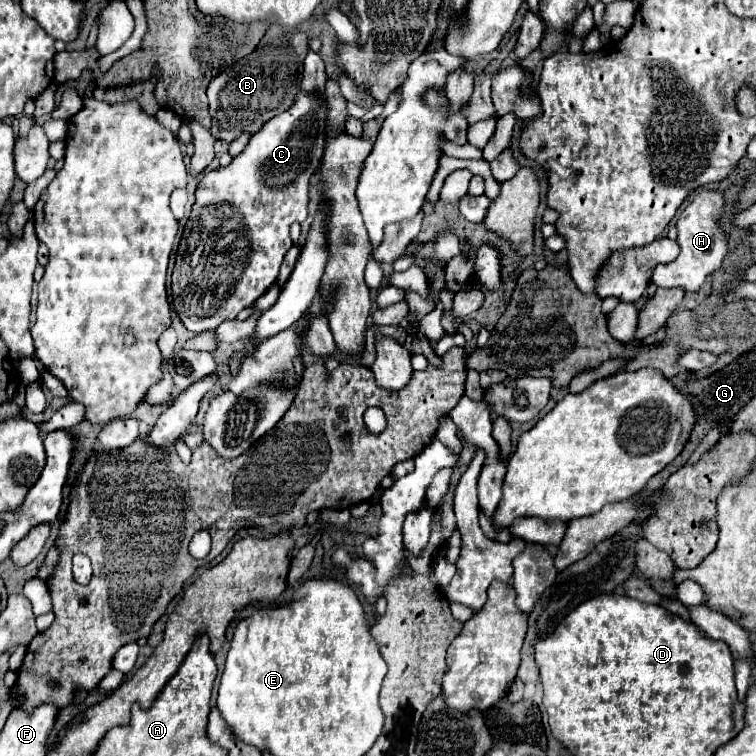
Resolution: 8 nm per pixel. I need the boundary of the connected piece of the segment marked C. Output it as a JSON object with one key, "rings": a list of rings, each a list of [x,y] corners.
{"rings":[[[301,91],[293,107],[267,121],[251,137],[243,153],[233,157],[227,167],[209,171],[199,181],[195,191],[197,199],[185,223],[171,275],[173,307],[187,331],[201,333],[217,329],[223,321],[235,319],[239,311],[251,307],[277,281],[283,257],[293,245],[289,225],[307,217],[309,177],[317,171],[319,159],[323,157],[327,113],[329,105],[325,99]]]}

